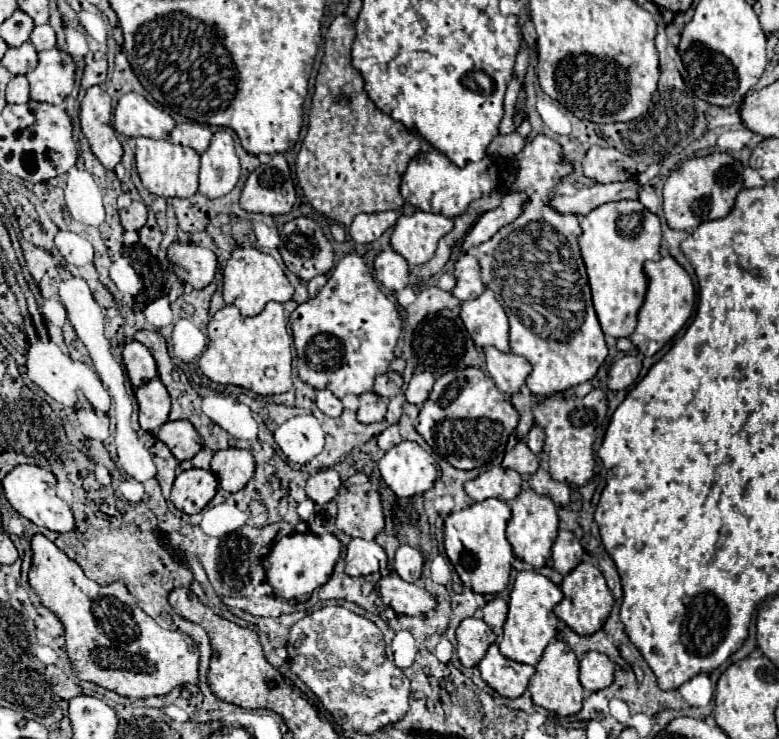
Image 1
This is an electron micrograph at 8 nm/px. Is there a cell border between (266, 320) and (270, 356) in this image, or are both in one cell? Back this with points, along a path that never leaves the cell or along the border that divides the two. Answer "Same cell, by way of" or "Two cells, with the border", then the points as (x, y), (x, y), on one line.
Same cell, by way of (261, 339)

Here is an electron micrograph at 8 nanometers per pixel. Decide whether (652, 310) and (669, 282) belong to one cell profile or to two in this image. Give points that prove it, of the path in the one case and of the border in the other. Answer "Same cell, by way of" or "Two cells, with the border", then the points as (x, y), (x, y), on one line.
Same cell, by way of (663, 294)

